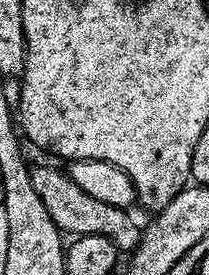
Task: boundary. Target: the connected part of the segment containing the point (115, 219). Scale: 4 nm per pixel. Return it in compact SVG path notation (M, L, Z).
M35 165L31 169L31 179L38 196L42 199L42 204L46 206L46 212L49 212L61 233L77 237L88 234L106 235L115 244L119 253L128 254L135 250L140 242L142 228L140 224L136 224L128 210L105 204L102 200L87 195L63 169Z

